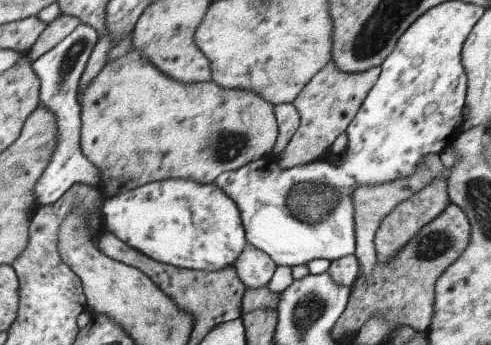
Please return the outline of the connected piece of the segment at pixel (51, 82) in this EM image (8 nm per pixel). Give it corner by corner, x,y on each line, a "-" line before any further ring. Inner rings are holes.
80,24
72,33
68,34
60,43
49,52
43,53
38,59
32,61
32,69
40,80
39,98
41,105
54,112
58,120
58,145
52,154
50,164
40,177
35,188
34,196
38,206
48,205
58,201
67,190
74,185
83,184
91,189
102,191
99,170
81,153
79,145
81,137
81,104
78,101
77,90
80,79
90,53
94,51
99,37
94,26

